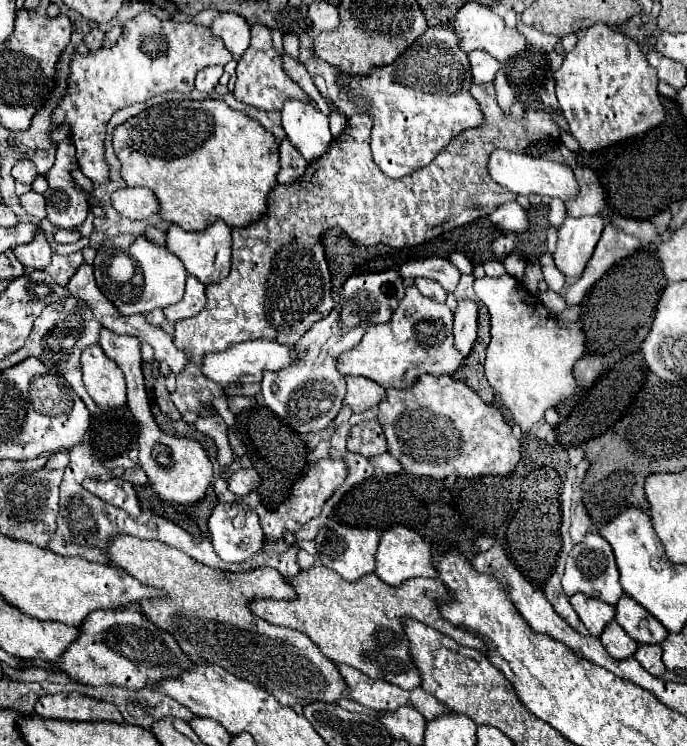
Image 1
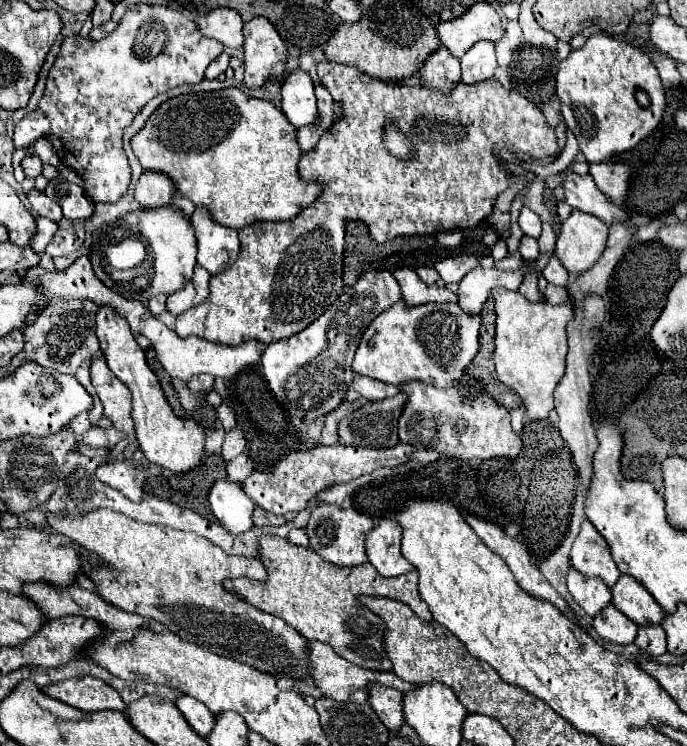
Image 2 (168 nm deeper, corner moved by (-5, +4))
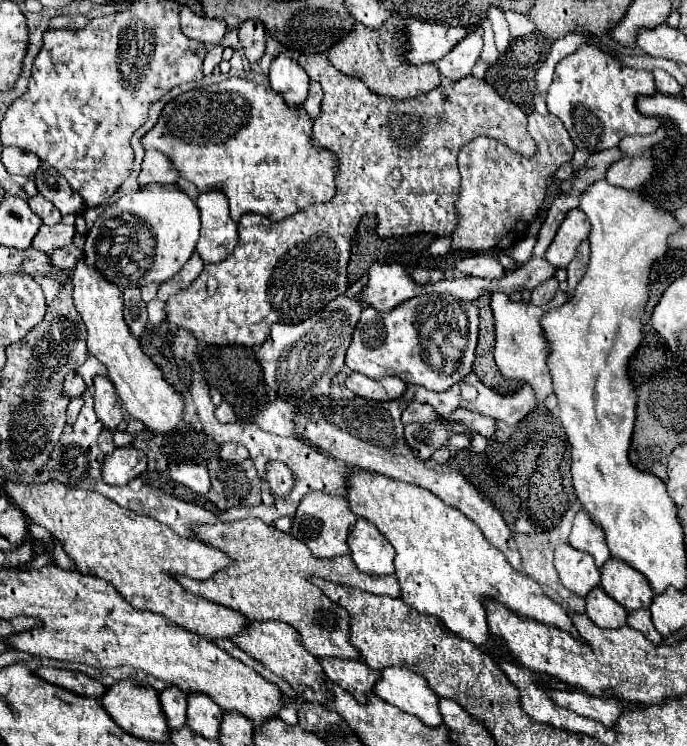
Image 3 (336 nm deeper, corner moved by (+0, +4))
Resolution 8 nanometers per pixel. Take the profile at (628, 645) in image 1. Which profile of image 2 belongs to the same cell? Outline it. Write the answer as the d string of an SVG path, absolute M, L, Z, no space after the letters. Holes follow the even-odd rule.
M613 604L603 608L603 612L593 618L593 628L603 640L623 646L631 644L637 636L637 624L631 622L625 614L621 614Z

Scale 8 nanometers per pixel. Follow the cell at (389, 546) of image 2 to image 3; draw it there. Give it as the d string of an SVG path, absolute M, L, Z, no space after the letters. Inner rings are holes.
M358 518L350 532L348 548L358 570L368 574L394 574L394 548L368 520Z

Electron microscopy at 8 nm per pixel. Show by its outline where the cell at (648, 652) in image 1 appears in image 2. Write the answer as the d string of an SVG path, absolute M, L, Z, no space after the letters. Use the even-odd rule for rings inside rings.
M641 626L639 634L635 638L635 646L651 658L663 656L667 652L667 642L665 642L663 628L661 626Z

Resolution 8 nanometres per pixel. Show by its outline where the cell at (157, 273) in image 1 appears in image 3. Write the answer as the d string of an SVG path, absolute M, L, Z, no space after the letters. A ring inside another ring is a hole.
M148 184L138 192L124 194L112 206L104 208L104 212L98 216L92 230L88 232L84 256L90 266L102 270L102 274L110 282L118 284L124 290L128 286L144 286L150 282L170 280L192 256L192 242L196 246L198 236L200 236L200 212L196 202L186 192L182 192L178 184Z

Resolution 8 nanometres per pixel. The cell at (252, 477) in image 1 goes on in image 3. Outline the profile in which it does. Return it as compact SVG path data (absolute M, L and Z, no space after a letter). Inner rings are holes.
M228 442L228 444L222 444L220 446L220 456L224 460L232 460L232 462L240 462L240 460L246 460L248 458L248 452L242 444L236 444L236 442Z

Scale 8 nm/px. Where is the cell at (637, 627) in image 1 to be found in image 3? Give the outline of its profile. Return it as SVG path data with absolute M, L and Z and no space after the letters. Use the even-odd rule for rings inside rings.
M612 558L602 566L600 572L600 586L626 610L648 608L652 604L654 592L648 580L638 570L632 570L624 560Z

